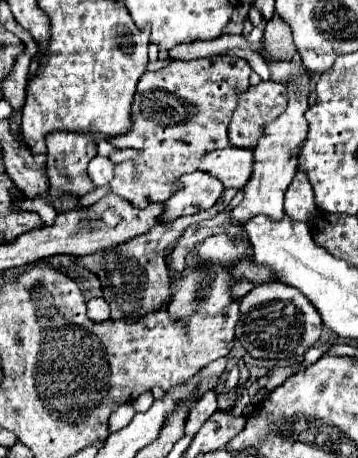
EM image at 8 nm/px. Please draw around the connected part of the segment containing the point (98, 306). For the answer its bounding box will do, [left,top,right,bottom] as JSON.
[88,299,110,323]

